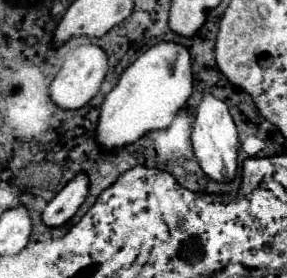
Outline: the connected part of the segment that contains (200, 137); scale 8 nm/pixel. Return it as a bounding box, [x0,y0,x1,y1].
[192,95,240,183]

